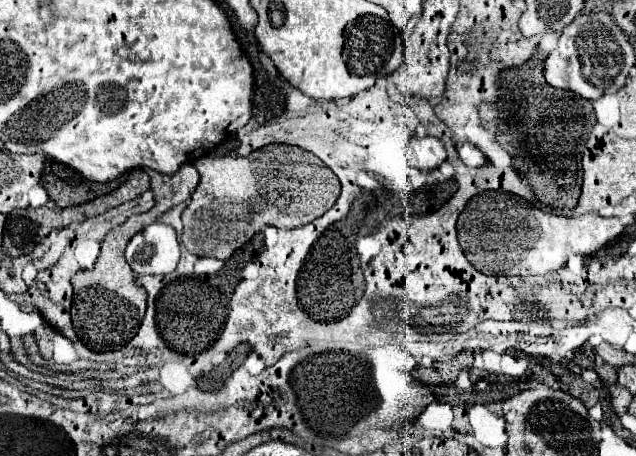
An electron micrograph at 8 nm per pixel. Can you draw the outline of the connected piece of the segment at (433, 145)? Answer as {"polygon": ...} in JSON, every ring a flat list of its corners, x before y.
{"polygon":[[412,136,408,150,410,150,410,164,418,170,438,168,446,160,444,144,434,136,424,136,424,138]]}

